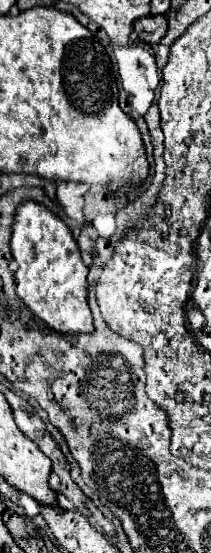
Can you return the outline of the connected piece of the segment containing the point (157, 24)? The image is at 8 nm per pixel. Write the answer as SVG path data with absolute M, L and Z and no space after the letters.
M148 16L134 22L134 38L144 44L158 46L166 34L166 18L164 16Z

